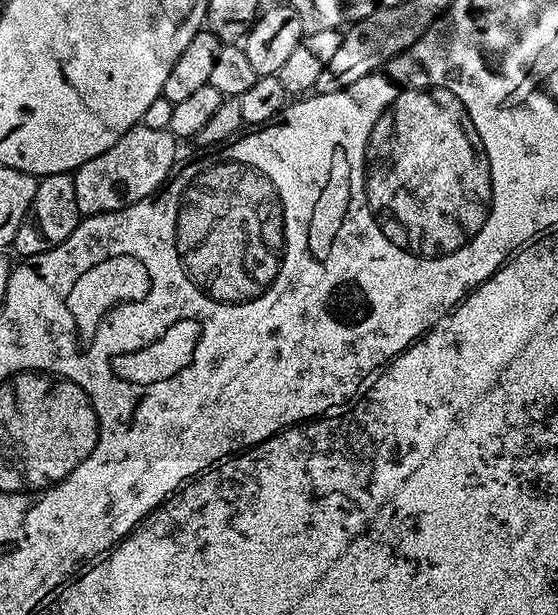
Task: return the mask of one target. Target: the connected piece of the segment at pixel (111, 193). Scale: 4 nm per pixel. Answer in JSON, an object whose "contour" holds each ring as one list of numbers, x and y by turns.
{"contour":[[140,122,130,128,120,140,113,142,113,146,105,150,105,154,89,158,89,162,85,162,73,173,80,217,128,208,133,206,133,202,141,202,141,198,162,188,176,167,175,144,177,145,176,137,168,129,149,130,149,126]]}

